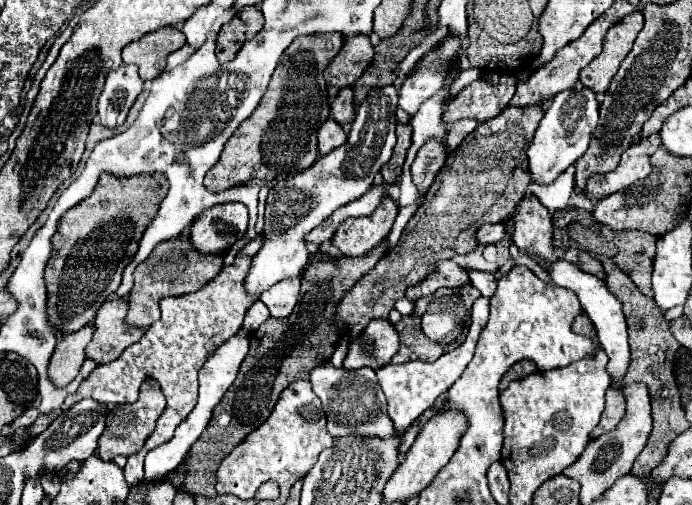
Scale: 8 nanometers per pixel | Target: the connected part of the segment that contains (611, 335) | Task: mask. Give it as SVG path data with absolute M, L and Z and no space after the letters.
M521 250L519 254L535 260L539 266L543 266L543 270L551 276L551 280L557 284L557 286L565 286L569 290L573 290L577 296L579 296L579 302L585 310L585 314L591 318L593 326L595 326L595 332L597 332L597 338L603 346L603 350L607 352L609 356L609 364L607 364L607 372L611 374L613 380L621 380L627 366L629 366L629 344L627 344L627 324L625 324L625 316L621 312L621 302L607 290L605 282L591 276L591 274L585 274L581 272L575 264L567 262L567 260L553 260L553 262L547 262L543 260L541 256L537 256L535 252L527 252L527 250Z

